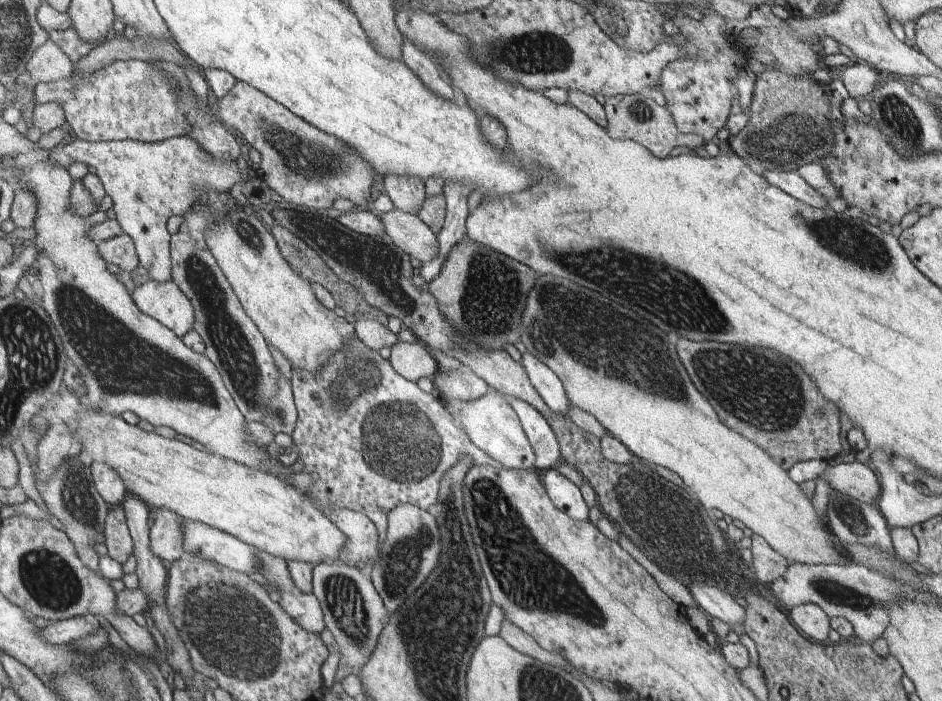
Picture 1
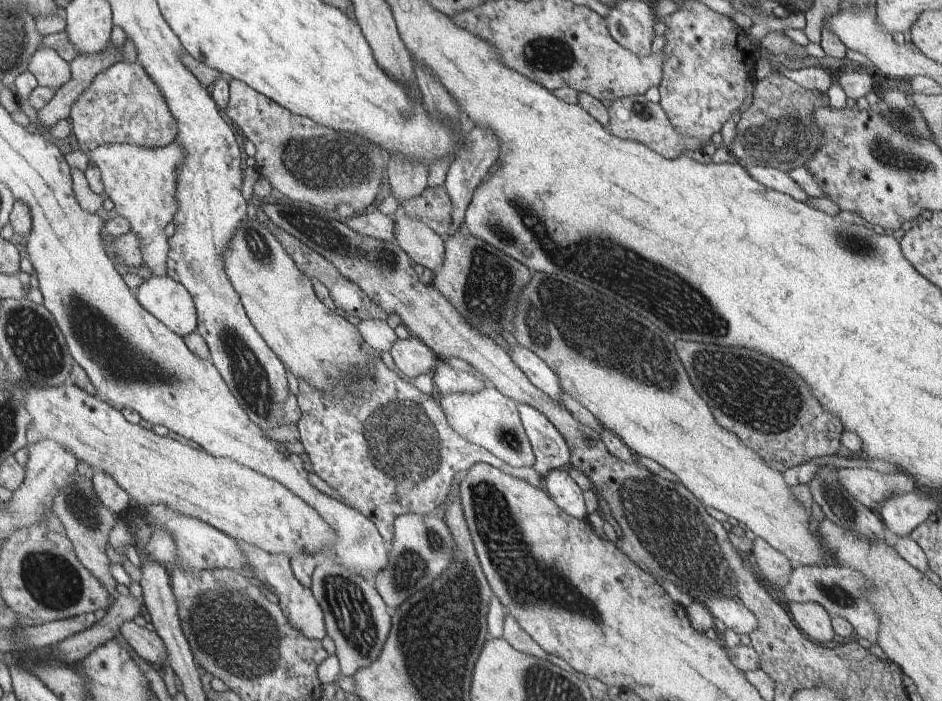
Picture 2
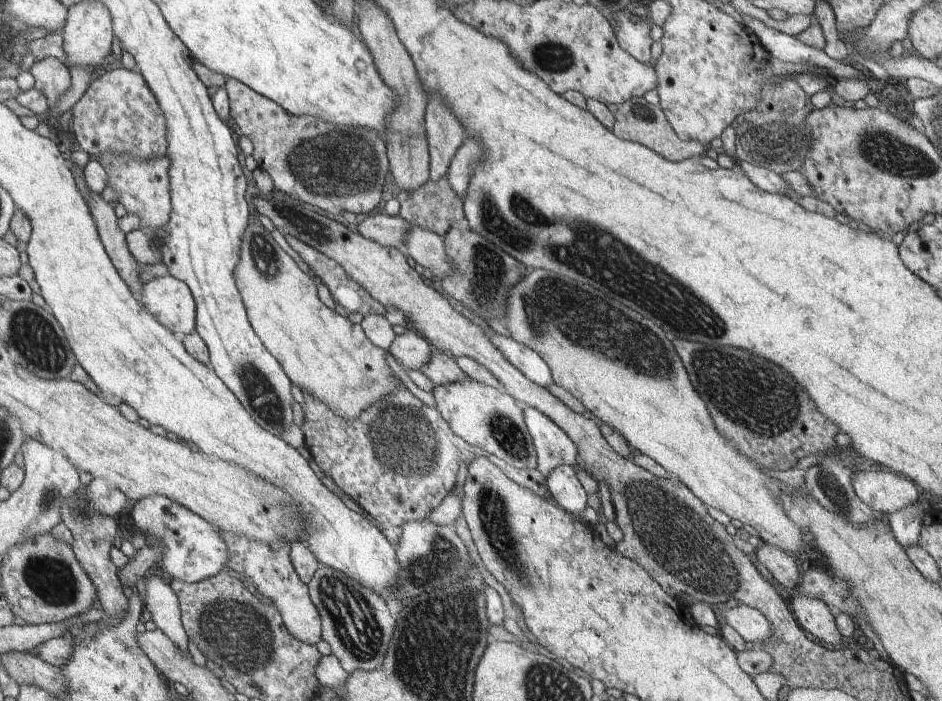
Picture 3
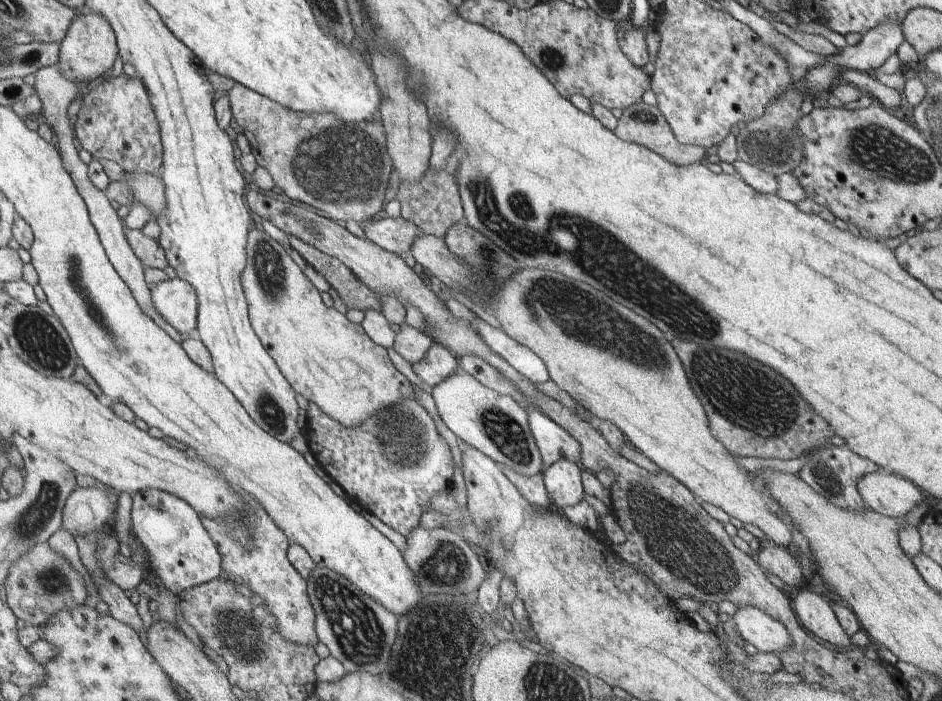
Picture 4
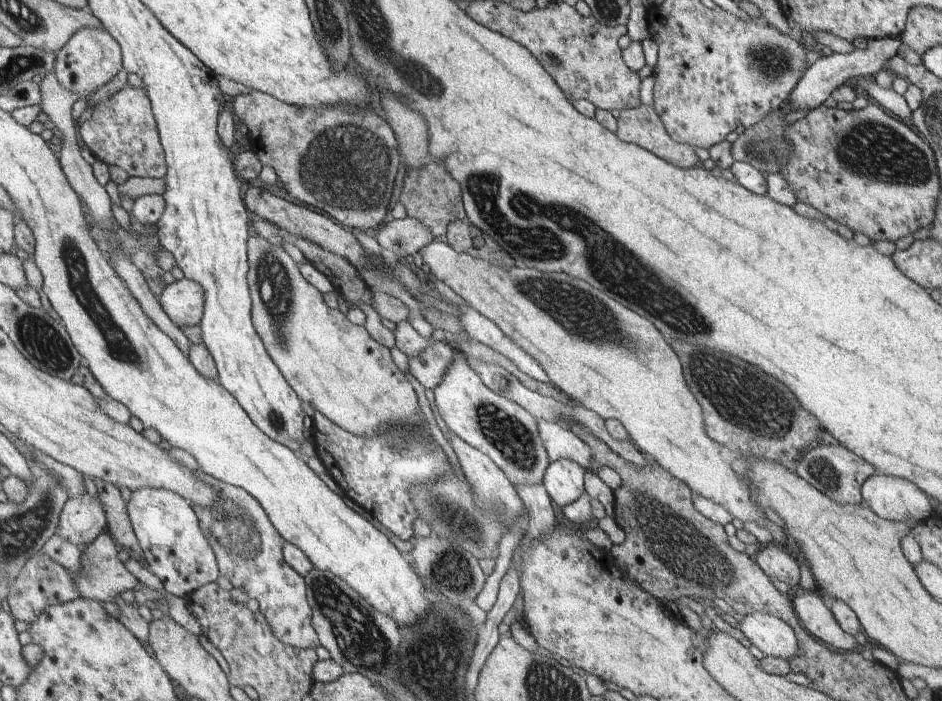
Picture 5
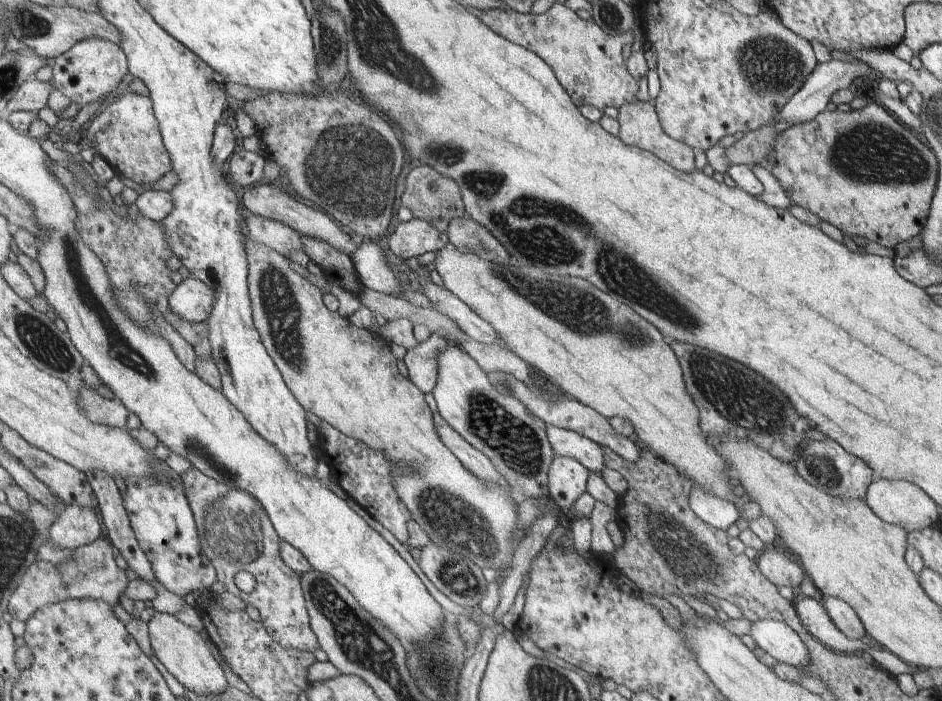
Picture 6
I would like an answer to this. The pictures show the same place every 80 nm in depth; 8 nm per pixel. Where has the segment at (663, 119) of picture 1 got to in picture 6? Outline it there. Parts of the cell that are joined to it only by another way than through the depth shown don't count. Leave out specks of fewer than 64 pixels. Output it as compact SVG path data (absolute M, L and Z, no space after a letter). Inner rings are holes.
M634 101L623 104L618 109L617 121L619 122L618 134L624 144L651 152L658 156L658 158L665 160L670 166L676 168L676 170L685 173L693 173L696 170L693 148L685 142L673 139L664 132L655 106L648 103L648 101Z

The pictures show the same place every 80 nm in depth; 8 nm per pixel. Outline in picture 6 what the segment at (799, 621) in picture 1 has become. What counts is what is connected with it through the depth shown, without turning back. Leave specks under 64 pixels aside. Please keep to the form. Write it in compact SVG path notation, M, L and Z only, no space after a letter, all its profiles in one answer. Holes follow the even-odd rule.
M800 596L794 601L799 619L804 628L824 646L828 646L836 652L846 654L860 653L863 643L860 640L852 640L832 622L820 598L808 598Z

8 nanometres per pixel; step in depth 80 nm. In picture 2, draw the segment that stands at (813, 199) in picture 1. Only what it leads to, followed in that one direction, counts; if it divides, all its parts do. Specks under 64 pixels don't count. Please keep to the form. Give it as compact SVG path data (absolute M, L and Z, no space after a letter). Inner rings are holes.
M748 166L747 170L756 182L766 186L766 188L788 194L800 203L810 200L810 196L786 172L776 170L776 168L764 168L764 166Z

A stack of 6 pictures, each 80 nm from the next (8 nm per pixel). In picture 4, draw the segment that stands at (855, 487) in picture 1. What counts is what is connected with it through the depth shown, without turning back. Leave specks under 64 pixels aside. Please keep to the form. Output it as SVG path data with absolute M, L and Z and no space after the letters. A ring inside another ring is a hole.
M882 469L863 476L857 482L857 489L866 506L897 521L923 500L920 490L911 480Z

